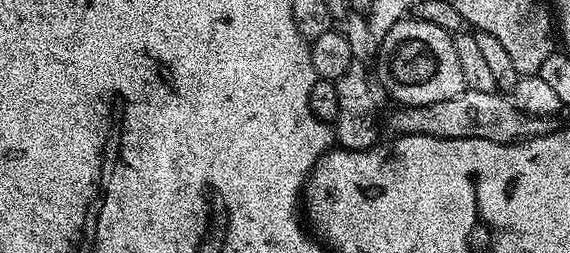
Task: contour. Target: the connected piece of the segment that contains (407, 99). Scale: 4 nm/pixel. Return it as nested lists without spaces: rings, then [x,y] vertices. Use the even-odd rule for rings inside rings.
[[[409,17],[398,21],[390,33],[386,33],[386,41],[378,43],[388,43],[386,45],[386,61],[374,61],[374,75],[380,78],[380,83],[384,86],[384,91],[392,99],[397,99],[397,104],[406,107],[417,107],[418,105],[430,105],[434,101],[446,101],[446,97],[458,97],[466,88],[462,77],[462,65],[458,65],[458,53],[454,53],[452,44],[453,36],[446,29],[438,29],[438,25],[430,25],[430,21],[422,21],[415,17]],[[408,43],[414,47],[422,47],[422,43],[428,43],[428,53],[414,53],[412,59],[418,67],[416,75],[424,79],[418,87],[406,87],[408,79]]]

